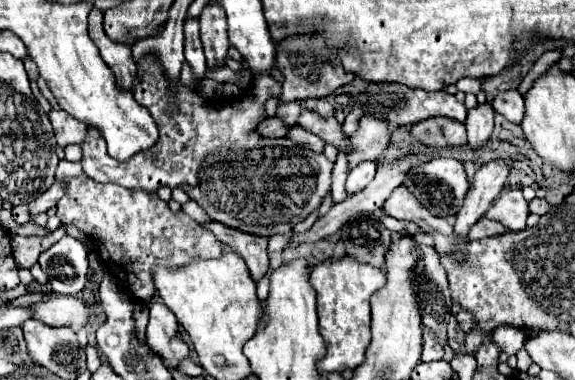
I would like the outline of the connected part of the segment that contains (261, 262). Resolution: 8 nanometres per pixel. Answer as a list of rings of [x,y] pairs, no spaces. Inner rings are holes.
[[[210,221],[206,225],[206,229],[210,229],[214,233],[214,237],[224,243],[228,249],[236,251],[238,255],[244,257],[248,271],[254,279],[254,283],[258,283],[262,277],[266,277],[268,273],[268,253],[266,253],[266,245],[268,239],[260,237],[260,235],[250,235],[232,227],[226,227],[218,221]]]

